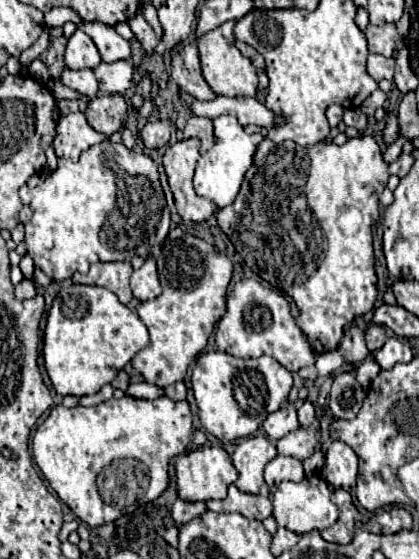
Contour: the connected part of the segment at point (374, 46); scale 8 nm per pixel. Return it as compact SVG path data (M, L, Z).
M369 23L363 33L369 43L369 53L379 53L385 57L393 57L397 41L401 39L401 35L397 33L397 27L393 23L387 23L387 25Z

